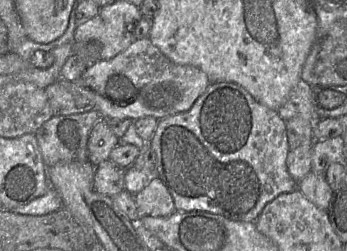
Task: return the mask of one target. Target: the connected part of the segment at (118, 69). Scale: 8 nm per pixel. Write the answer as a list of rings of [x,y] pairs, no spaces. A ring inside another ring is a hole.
[[[148,38],[134,40],[123,52],[109,60],[89,65],[77,81],[71,81],[90,99],[105,119],[132,119],[167,116],[188,111],[211,84],[199,68],[169,60]]]

